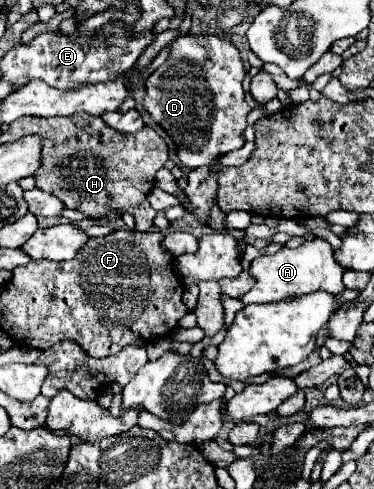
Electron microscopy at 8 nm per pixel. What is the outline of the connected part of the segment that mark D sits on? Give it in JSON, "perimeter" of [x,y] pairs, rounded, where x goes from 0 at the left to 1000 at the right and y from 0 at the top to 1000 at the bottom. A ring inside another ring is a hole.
{"perimeter":[[[545,70],[545,74],[492,74],[460,90],[460,106],[439,131],[428,131],[401,160],[390,164],[390,200],[385,221],[406,233],[406,241],[460,278],[476,299],[476,323],[497,344],[556,339],[588,315],[631,307],[652,299],[647,270],[658,262],[658,237],[674,225],[652,204],[652,135],[631,94],[588,74]]]}

